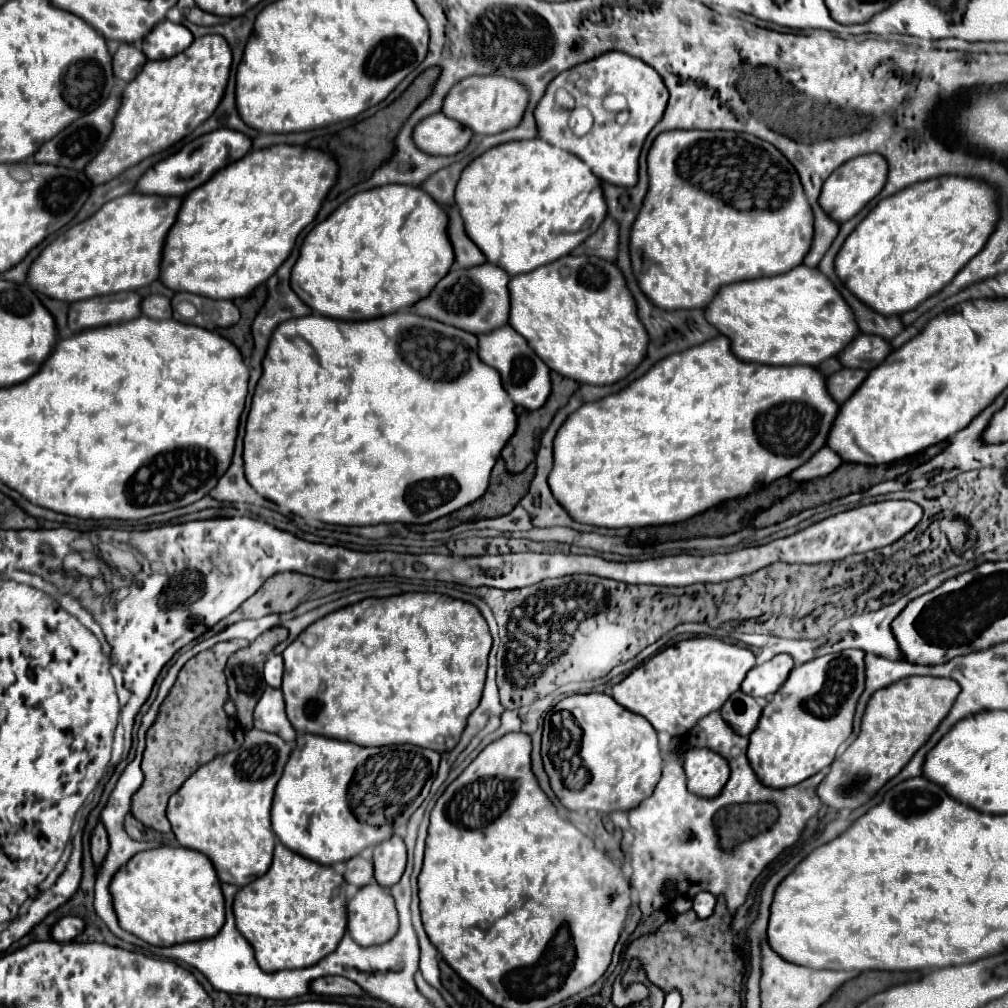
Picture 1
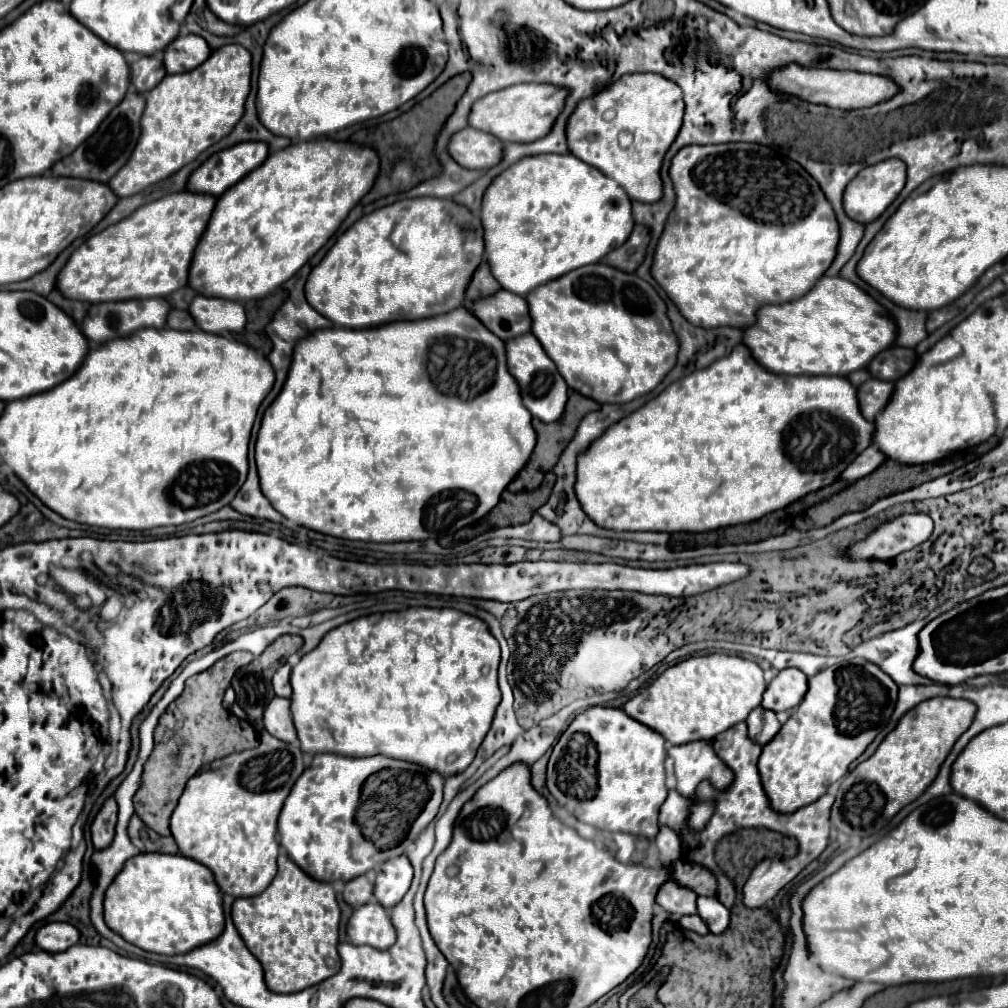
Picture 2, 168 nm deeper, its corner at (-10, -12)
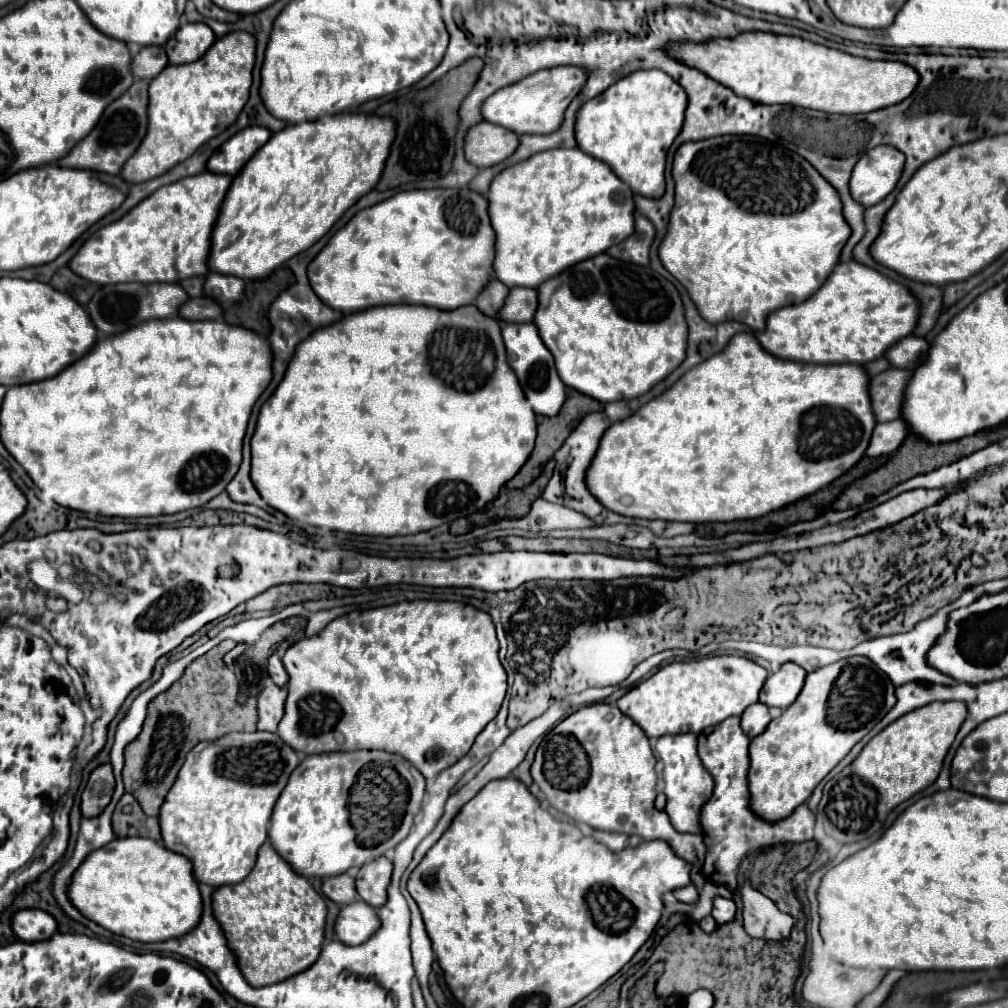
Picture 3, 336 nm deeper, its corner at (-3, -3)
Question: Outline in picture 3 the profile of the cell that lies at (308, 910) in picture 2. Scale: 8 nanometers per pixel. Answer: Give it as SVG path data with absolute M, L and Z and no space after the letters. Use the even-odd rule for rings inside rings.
M265 840L251 874L239 884L221 886L213 892L213 916L225 934L227 948L237 956L243 978L259 988L283 982L317 960L323 944L327 906L313 886L303 876L297 876L277 856L271 842Z

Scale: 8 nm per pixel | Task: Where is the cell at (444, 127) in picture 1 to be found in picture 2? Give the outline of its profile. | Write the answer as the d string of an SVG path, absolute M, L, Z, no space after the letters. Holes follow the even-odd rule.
M466 127L448 141L450 157L466 169L490 169L500 161L504 143L490 133Z

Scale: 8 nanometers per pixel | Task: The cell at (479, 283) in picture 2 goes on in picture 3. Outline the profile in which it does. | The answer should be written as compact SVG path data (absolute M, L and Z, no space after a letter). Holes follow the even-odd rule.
M493 280L493 282L477 296L475 306L477 306L483 314L487 314L489 318L499 320L497 316L499 316L499 310L503 308L503 304L505 304L507 294L509 294L509 288L507 288L503 282Z

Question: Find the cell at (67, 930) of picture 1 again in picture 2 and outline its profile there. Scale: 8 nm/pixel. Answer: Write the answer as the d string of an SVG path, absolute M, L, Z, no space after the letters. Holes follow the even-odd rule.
M48 923L36 933L36 945L44 951L66 951L80 941L80 931L70 923Z

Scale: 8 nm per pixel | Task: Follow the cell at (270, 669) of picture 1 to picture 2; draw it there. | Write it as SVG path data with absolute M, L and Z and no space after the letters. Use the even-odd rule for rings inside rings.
M288 663L282 665L282 667L276 671L276 675L274 675L274 679L272 679L272 685L274 685L274 693L276 693L278 697L290 698L292 689L290 689L290 665L288 665Z

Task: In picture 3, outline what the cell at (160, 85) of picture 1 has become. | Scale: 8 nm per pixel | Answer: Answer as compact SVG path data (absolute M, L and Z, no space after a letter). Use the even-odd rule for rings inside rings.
M229 32L215 40L203 58L191 64L169 64L149 86L149 130L147 138L129 158L121 176L137 184L157 178L187 160L207 140L225 132L249 100L255 68L255 36L249 32Z

